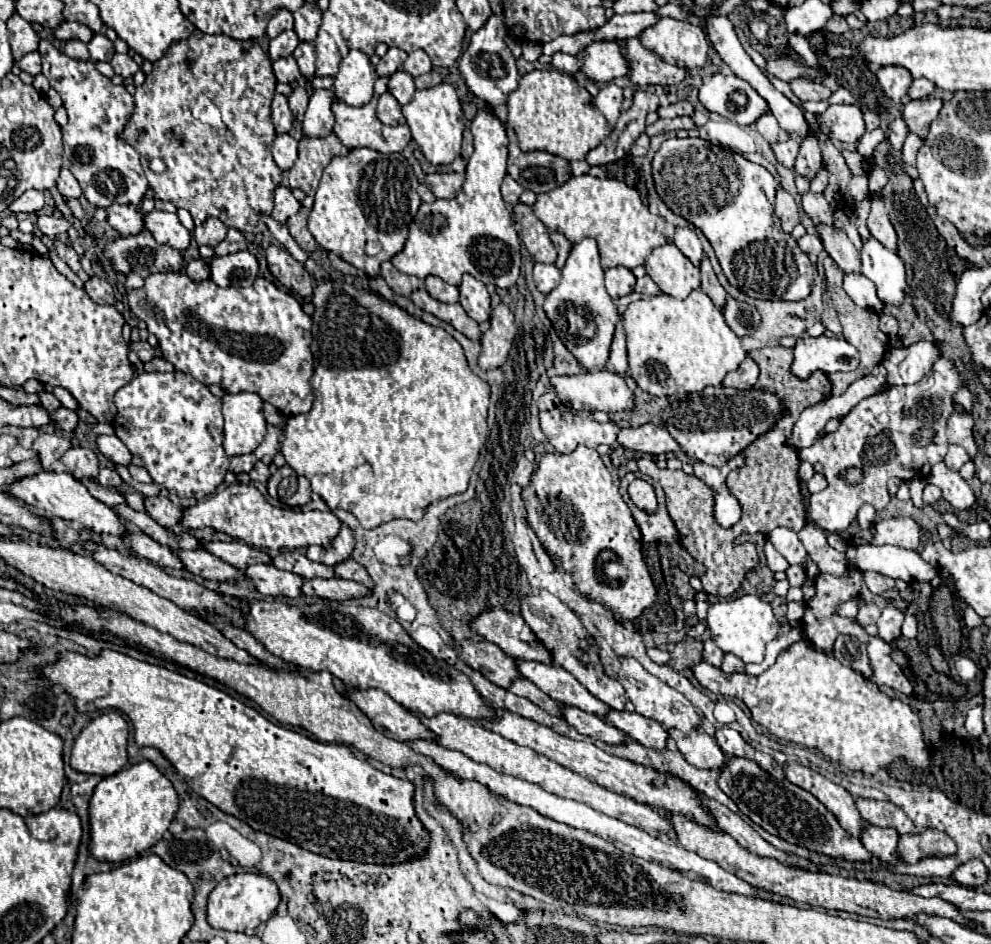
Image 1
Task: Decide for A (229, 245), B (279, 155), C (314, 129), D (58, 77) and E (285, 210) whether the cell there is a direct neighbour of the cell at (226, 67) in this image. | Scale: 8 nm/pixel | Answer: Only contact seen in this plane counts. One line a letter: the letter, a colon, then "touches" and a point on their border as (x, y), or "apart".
A: touches (238, 230)
B: touches (272, 155)
C: apart
D: touches (132, 146)
E: touches (273, 198)

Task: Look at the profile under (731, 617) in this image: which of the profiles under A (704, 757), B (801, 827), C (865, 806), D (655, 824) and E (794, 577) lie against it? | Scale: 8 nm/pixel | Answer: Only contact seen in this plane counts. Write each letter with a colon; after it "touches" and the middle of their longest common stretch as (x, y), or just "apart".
A: apart
B: apart
C: apart
D: apart
E: apart

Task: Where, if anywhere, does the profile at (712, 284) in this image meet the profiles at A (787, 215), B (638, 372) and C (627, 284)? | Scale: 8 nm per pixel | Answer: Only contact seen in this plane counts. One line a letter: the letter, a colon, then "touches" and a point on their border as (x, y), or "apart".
A: apart
B: touches (710, 299)
C: apart

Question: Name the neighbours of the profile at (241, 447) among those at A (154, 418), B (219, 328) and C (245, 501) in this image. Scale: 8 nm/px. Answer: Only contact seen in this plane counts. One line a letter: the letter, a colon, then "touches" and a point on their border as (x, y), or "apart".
A: touches (222, 430)
B: touches (247, 391)
C: apart

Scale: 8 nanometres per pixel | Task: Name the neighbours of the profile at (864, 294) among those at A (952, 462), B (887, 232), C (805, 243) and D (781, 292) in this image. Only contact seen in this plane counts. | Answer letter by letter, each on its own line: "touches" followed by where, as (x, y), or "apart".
A: apart
B: apart
C: apart
D: apart

